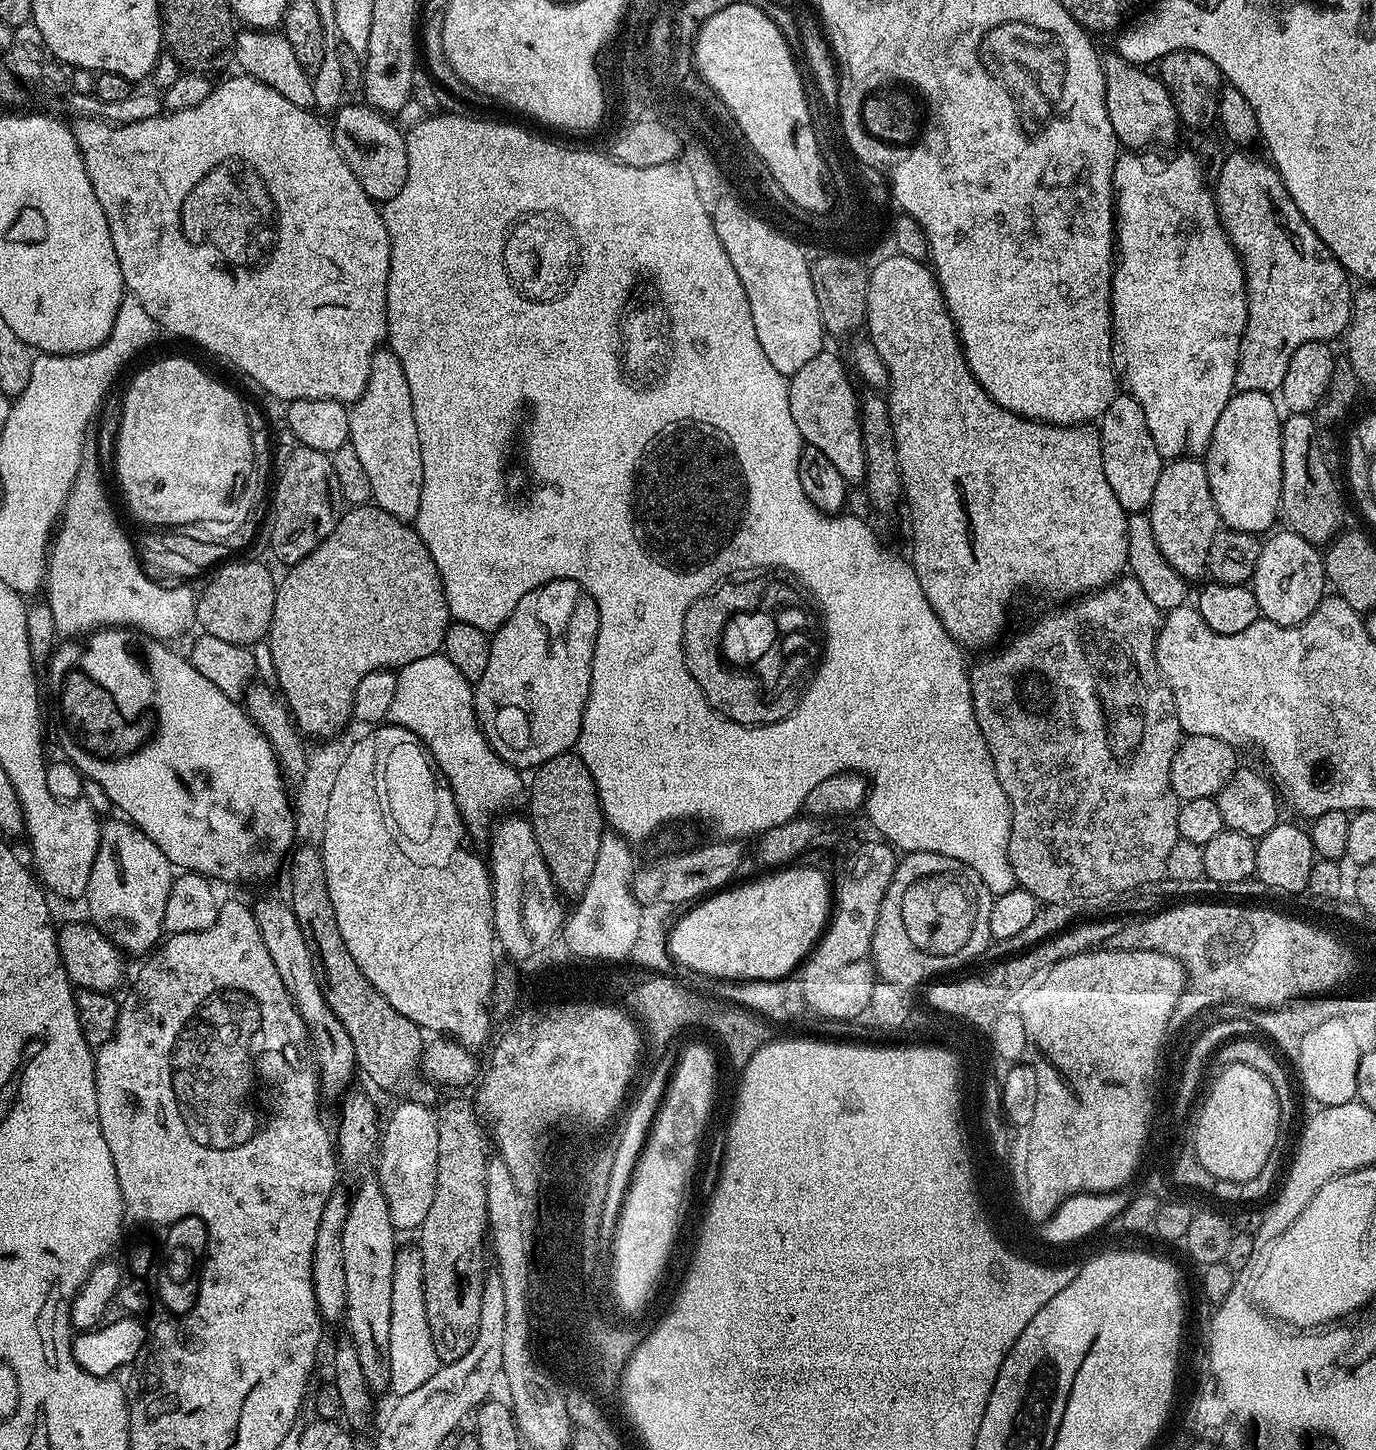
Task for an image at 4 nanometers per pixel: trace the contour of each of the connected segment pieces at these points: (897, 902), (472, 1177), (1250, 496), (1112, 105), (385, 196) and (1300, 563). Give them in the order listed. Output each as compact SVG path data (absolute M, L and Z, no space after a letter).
M933 852L907 853L896 865L894 878L886 890L886 898L882 898L882 910L878 910L878 926L874 926L872 966L877 977L886 983L911 990L915 984L923 985L941 974L951 973L948 972L951 968L970 963L975 956L983 957L993 941L990 934L993 899L986 882L982 882L982 878L978 878L970 866L958 862L958 858L946 858Z
M464 1094L449 1096L452 1096L449 1100L439 1101L436 1112L438 1166L434 1202L430 1202L430 1214L426 1214L418 1229L418 1247L422 1254L424 1301L432 1341L448 1342L448 1338L452 1338L458 1342L458 1338L462 1338L462 1348L454 1354L456 1360L470 1350L478 1334L483 1286L489 1271L484 1248L486 1252L489 1239L486 1170L490 1152L484 1149L486 1132L478 1119L475 1103Z
M1237 391L1222 414L1218 414L1218 426L1214 426L1214 434L1208 443L1206 465L1210 493L1213 494L1219 523L1235 532L1267 533L1273 527L1271 524L1275 522L1276 516L1278 520L1282 490L1282 415L1280 416L1281 409L1278 404L1276 409L1275 403L1277 401L1266 392Z
M1119 54L1105 55L1104 85L1106 86L1106 114L1110 114L1110 126L1114 126L1117 141L1128 150L1144 150L1147 144L1168 144L1176 136L1178 117L1176 106L1168 88L1155 75L1152 76L1143 67L1137 66L1131 60L1123 60Z
M363 102L345 103L334 113L330 131L336 139L338 150L350 166L354 178L366 190L370 199L377 202L386 202L406 186L406 170L408 169L408 141L403 131L399 132L391 124L385 113L377 108L369 108Z
M1273 531L1267 537L1269 540L1265 539L1261 543L1258 566L1254 566L1250 587L1254 598L1258 598L1258 606L1263 619L1274 622L1278 626L1294 626L1306 622L1306 618L1310 618L1310 614L1314 614L1314 610L1320 605L1320 601L1324 599L1326 595L1326 573L1324 558L1321 549L1317 545L1312 544L1306 538L1302 538L1294 531L1283 531Z

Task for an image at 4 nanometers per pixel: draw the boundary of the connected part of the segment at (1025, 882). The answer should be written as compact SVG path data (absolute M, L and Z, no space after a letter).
M1121 578L1107 588L1065 604L1068 604L1065 608L1056 608L1038 617L1005 648L997 647L991 654L981 655L984 657L976 665L971 665L970 675L974 714L978 718L982 738L986 738L996 777L1012 811L1008 857L1016 883L1044 904L1071 905L1072 900L1100 902L1122 890L1130 890L1130 886L1155 884L1165 875L1166 858L1170 858L1170 850L1174 850L1181 839L1178 834L1178 810L1182 802L1170 786L1170 762L1181 746L1182 733L1174 706L1174 694L1156 665L1156 633L1160 630L1162 613L1154 602L1150 602L1150 598L1146 598L1142 586L1138 586L1134 579Z

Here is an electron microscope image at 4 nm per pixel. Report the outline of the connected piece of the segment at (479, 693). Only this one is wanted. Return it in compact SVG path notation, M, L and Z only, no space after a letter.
M551 580L550 583L538 586L534 590L530 590L530 594L522 597L518 602L518 606L514 606L510 618L506 618L506 622L502 622L502 626L491 633L490 662L486 665L486 674L482 674L482 678L474 686L476 717L480 723L480 729L484 732L484 737L488 739L490 747L507 764L511 764L513 768L517 770L525 770L524 768L535 770L550 758L575 749L576 740L580 736L584 707L588 701L588 691L592 685L592 659L596 651L598 651L596 635L599 629L600 615L598 614L598 606L591 594L581 584L573 580Z

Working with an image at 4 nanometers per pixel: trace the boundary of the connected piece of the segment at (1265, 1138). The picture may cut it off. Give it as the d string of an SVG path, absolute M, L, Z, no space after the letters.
M1228 1064L1216 1073L1212 1089L1203 1097L1207 1108L1204 1108L1197 1147L1200 1159L1220 1180L1243 1184L1268 1167L1270 1152L1280 1140L1282 1099L1266 1074L1251 1066Z

